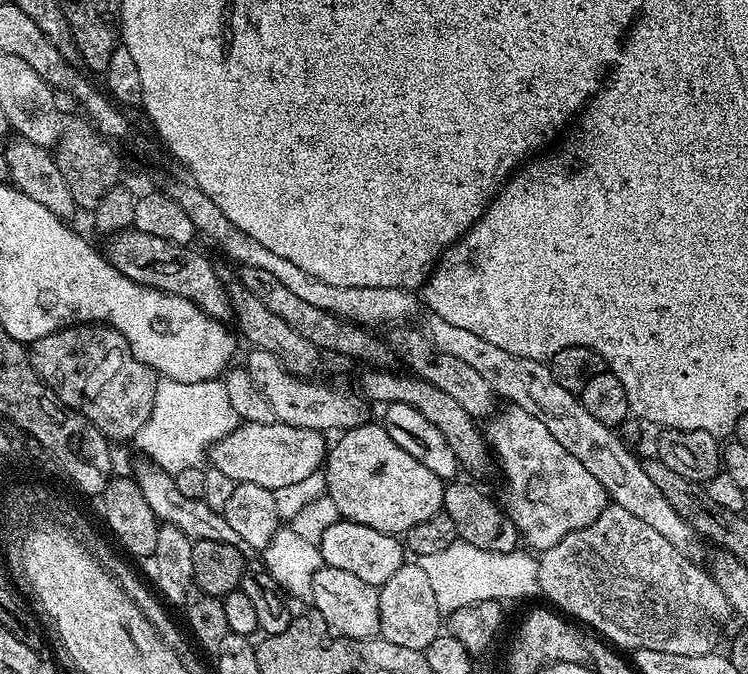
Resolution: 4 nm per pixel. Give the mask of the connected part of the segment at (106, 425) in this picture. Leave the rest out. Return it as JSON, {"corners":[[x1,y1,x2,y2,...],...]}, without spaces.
{"corners":[[73,324,71,328,60,328,46,338,38,338,27,349,28,361,36,371,36,378,48,387,49,392,66,408,80,412,109,441,131,441,146,426,150,412,154,410,154,390,158,373,145,362,140,362,131,353,130,342,107,324]]}

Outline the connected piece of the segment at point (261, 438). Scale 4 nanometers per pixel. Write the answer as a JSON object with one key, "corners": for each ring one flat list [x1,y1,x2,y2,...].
{"corners":[[241,422,226,438,222,438,210,449,211,467,222,470,230,479,241,484,254,482,254,486,266,486,279,490,310,478,310,474,321,471,326,460,325,433,316,429,290,426,289,424,259,424]]}

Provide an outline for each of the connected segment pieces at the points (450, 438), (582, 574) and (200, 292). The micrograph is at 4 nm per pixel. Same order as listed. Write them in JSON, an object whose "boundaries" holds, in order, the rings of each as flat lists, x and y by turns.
{"boundaries":[[[384,366,365,367,365,372,360,376,359,391,369,401,377,400,380,406,390,404,414,406,422,414,426,414,426,418,430,418,430,422,434,422,434,426,438,426,438,430,442,430,442,438,446,438,446,442,450,442,450,450,454,450,456,463,463,471,464,468,468,472,486,471,488,460,490,464,490,449,481,425,480,428,476,425,479,424,477,417,466,414,466,410,462,410,462,405,452,395,438,390,438,386,434,386,434,382,426,382,421,376,413,376,402,370,387,372,386,368]],[[613,502,602,510,602,514,598,514,598,518,594,518,594,522,590,522,590,526,566,534,566,538,562,538,562,542,558,542,558,546,550,546,550,550,539,553,538,559,540,561,538,566,540,592,542,596,549,600,547,603,555,606,561,613,567,614,573,621,579,622,581,625,589,624,594,631,601,632,606,639,613,640,620,648,629,648,629,650,645,648,646,650,662,650,666,654,706,656,715,649,712,647,716,644,716,628,712,624,718,623,724,615,729,615,730,612,726,594,722,594,722,590,716,585,716,580,712,577,711,571,704,569,703,572,695,559,684,556,670,542,662,538,661,534,658,534,653,527,648,526,641,519,634,517,629,511]],[[134,226,115,233,107,242,107,258,118,271,126,274,126,278,186,298,214,320,224,322,233,315,233,306,225,281,220,281,220,276,212,269,211,262,196,249,196,246,166,242,166,238,146,234]]]}

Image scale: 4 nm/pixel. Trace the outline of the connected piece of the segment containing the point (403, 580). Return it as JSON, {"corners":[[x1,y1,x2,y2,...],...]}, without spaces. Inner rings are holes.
{"corners":[[406,562,386,583,379,585,380,601,378,607,381,610,381,624,379,635,383,639,394,642,394,646,406,646,410,650,423,652,434,642,434,638,442,635,442,613,438,601,434,599,434,590,430,581,426,579,426,570,422,570,419,562]]}

